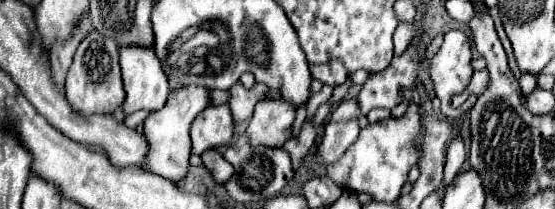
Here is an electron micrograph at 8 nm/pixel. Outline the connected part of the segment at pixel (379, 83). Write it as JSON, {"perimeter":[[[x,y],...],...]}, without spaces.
{"perimeter":[[[409,47],[403,55],[393,57],[391,65],[385,71],[381,71],[379,75],[371,75],[357,97],[363,115],[367,115],[375,107],[393,109],[399,103],[399,91],[415,87],[421,61],[423,51],[419,55],[417,49]]]}

